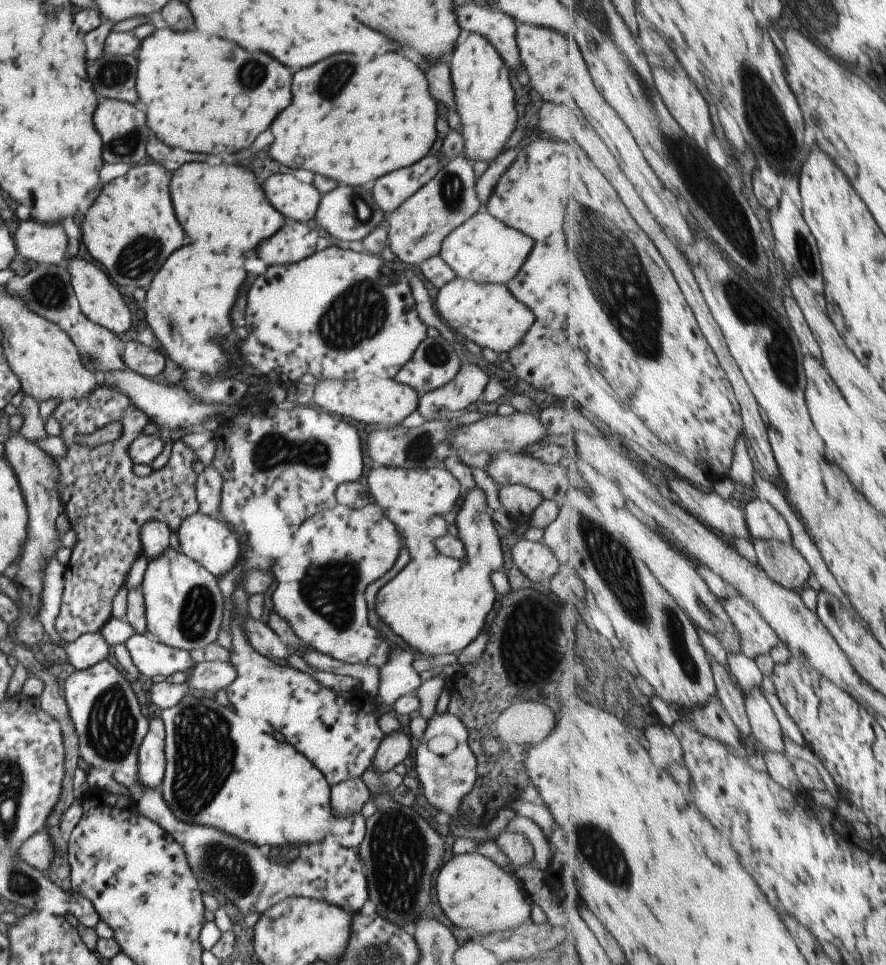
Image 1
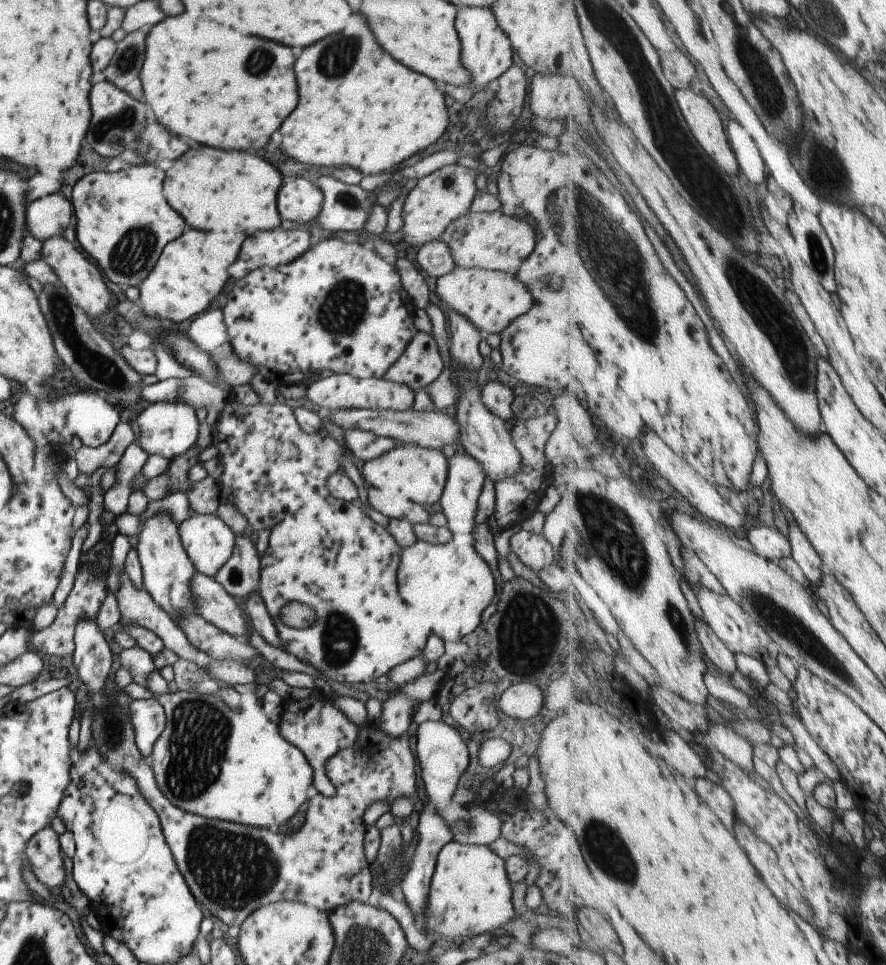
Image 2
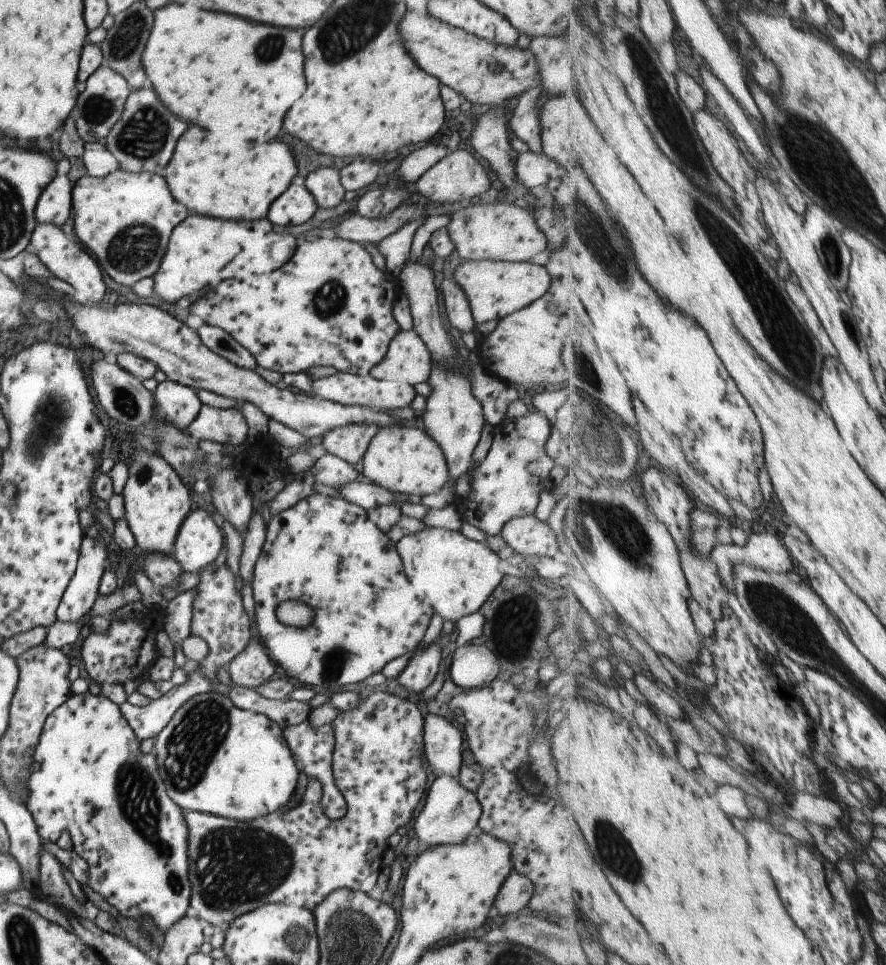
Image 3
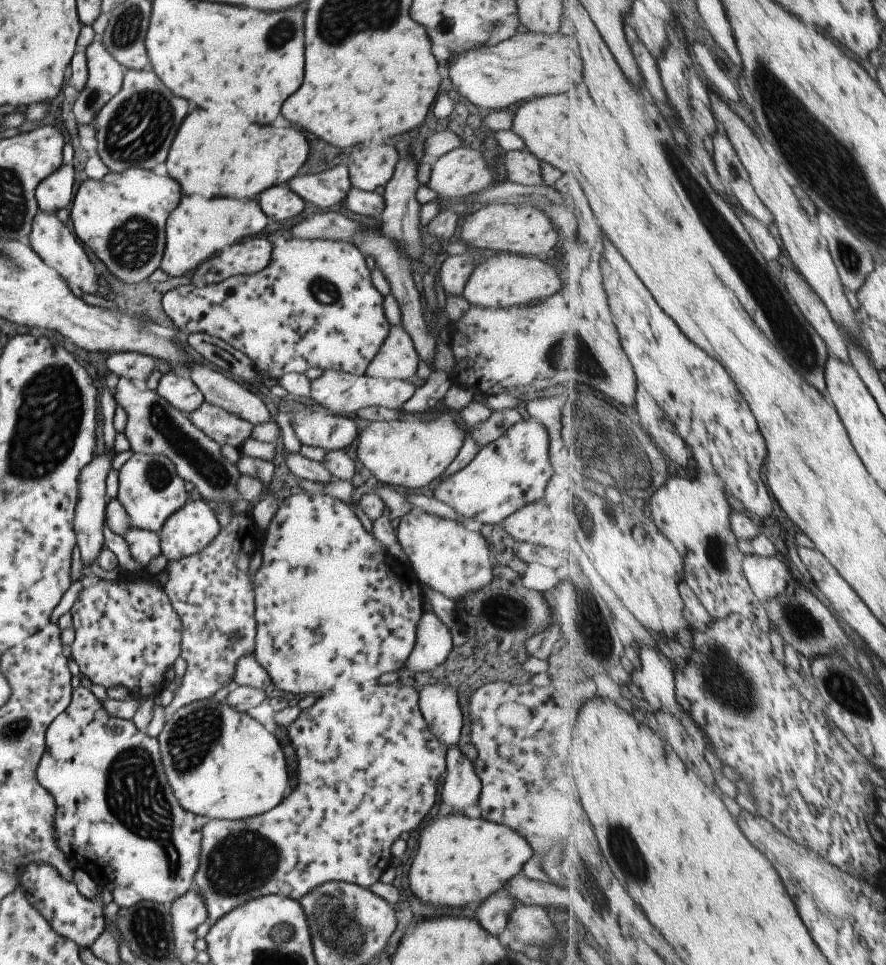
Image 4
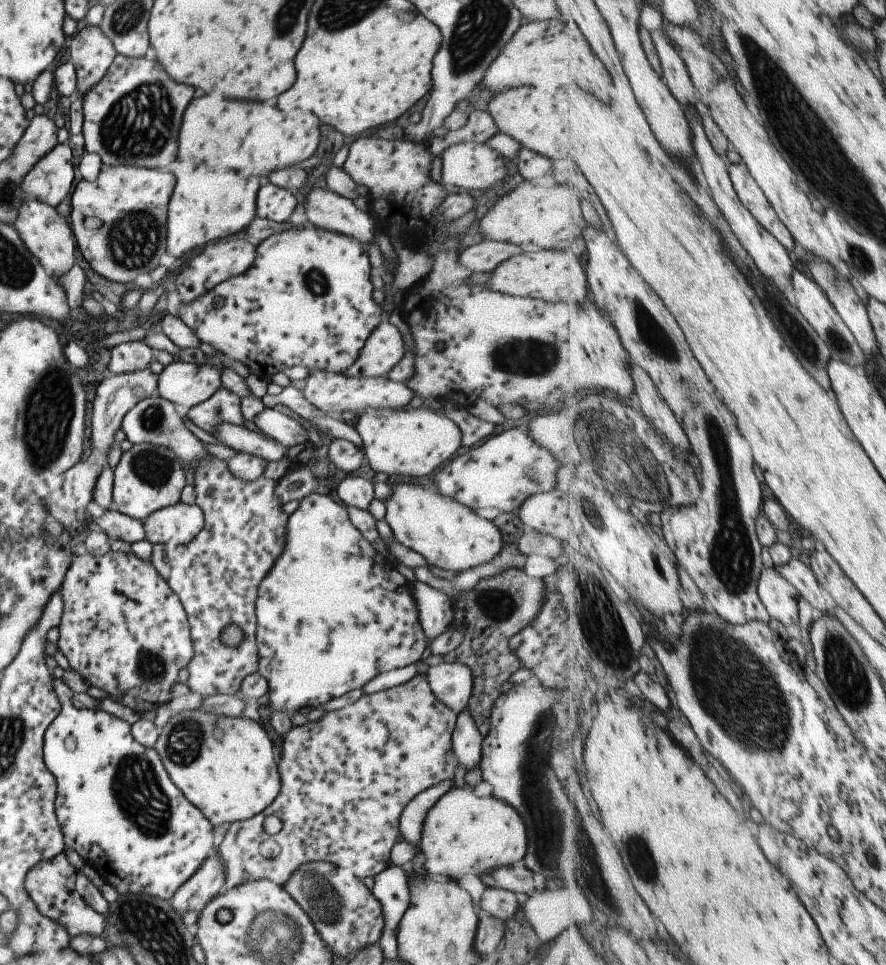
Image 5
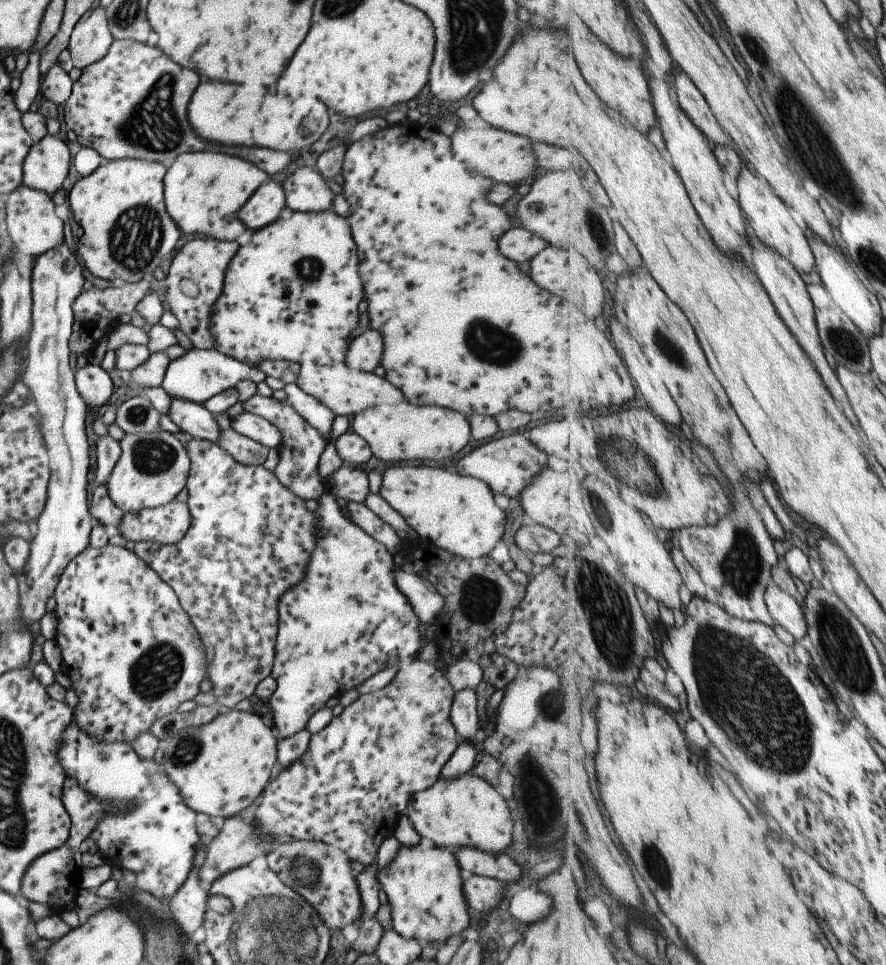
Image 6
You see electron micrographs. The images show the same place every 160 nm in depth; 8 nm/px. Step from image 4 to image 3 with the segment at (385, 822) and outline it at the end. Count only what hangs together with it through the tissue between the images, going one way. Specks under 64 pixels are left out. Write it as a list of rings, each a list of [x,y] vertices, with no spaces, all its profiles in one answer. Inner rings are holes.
[[[377,688],[361,696],[355,708],[337,710],[332,720],[334,745],[330,767],[333,784],[346,804],[341,818],[331,820],[324,815],[320,805],[321,783],[309,778],[301,802],[287,812],[271,811],[253,820],[236,821],[182,810],[188,836],[187,874],[190,882],[186,915],[225,931],[234,918],[267,903],[283,903],[310,911],[337,889],[369,892],[378,874],[387,866],[386,838],[411,820],[427,786],[427,774],[421,762],[423,723],[424,717],[413,699],[401,699]]]

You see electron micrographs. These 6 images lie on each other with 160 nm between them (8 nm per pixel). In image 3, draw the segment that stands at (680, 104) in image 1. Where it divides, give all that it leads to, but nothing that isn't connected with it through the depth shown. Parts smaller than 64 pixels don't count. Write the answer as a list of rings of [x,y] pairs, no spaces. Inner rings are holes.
[[[705,110],[693,114],[697,132],[704,141],[717,172],[729,184],[736,196],[747,203],[745,197],[747,184],[752,177],[745,166],[736,138],[715,115]]]

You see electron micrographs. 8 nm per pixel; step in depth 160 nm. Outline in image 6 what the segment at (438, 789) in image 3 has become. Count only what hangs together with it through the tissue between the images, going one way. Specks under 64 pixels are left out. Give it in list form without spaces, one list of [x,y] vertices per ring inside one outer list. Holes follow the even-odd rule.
[[[469,687],[454,690],[448,715],[459,740],[475,745],[475,742],[481,738],[476,709],[476,692]]]

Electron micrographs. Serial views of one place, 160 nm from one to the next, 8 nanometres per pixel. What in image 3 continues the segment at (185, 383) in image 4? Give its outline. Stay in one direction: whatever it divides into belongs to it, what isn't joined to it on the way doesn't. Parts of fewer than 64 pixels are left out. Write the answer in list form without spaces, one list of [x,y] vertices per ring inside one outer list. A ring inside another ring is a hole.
[[[165,379],[153,390],[154,419],[173,423],[183,434],[202,405],[191,387]]]

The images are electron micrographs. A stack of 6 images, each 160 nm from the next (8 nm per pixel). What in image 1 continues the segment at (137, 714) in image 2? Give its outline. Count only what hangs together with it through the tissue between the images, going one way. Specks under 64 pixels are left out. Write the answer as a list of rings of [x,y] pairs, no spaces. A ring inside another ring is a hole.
[[[153,717],[148,722],[147,732],[143,735],[136,754],[138,779],[140,780],[138,790],[145,785],[159,791],[165,768],[163,741],[162,719]]]

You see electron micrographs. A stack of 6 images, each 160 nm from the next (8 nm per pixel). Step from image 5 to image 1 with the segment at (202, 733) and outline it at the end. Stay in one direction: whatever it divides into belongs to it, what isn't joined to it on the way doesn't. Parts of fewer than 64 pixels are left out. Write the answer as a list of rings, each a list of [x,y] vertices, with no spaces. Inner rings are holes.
[[[183,695],[176,705],[160,710],[160,716],[164,726],[164,741],[163,754],[165,768],[160,782],[159,791],[161,798],[169,807],[176,819],[183,822],[195,823],[198,825],[207,825],[208,827],[216,828],[218,831],[229,833],[237,837],[242,843],[249,843],[255,846],[267,844],[267,846],[283,846],[283,844],[298,844],[301,848],[307,843],[321,843],[322,845],[339,846],[343,848],[358,848],[364,837],[365,821],[362,812],[357,812],[356,815],[348,817],[339,817],[332,814],[332,809],[329,806],[330,786],[327,784],[325,777],[305,758],[300,752],[297,752],[293,745],[286,744],[284,741],[275,740],[269,724],[261,722],[261,724],[247,724],[241,718],[237,718],[233,714],[231,706],[225,705],[222,701],[212,698],[195,698],[191,695]]]

